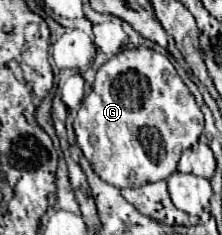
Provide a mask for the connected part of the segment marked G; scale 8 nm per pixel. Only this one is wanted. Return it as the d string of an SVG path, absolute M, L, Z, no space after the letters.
M141 46L119 52L99 68L73 130L77 146L103 182L119 190L141 188L175 172L179 154L195 146L203 132L203 114L169 58Z

